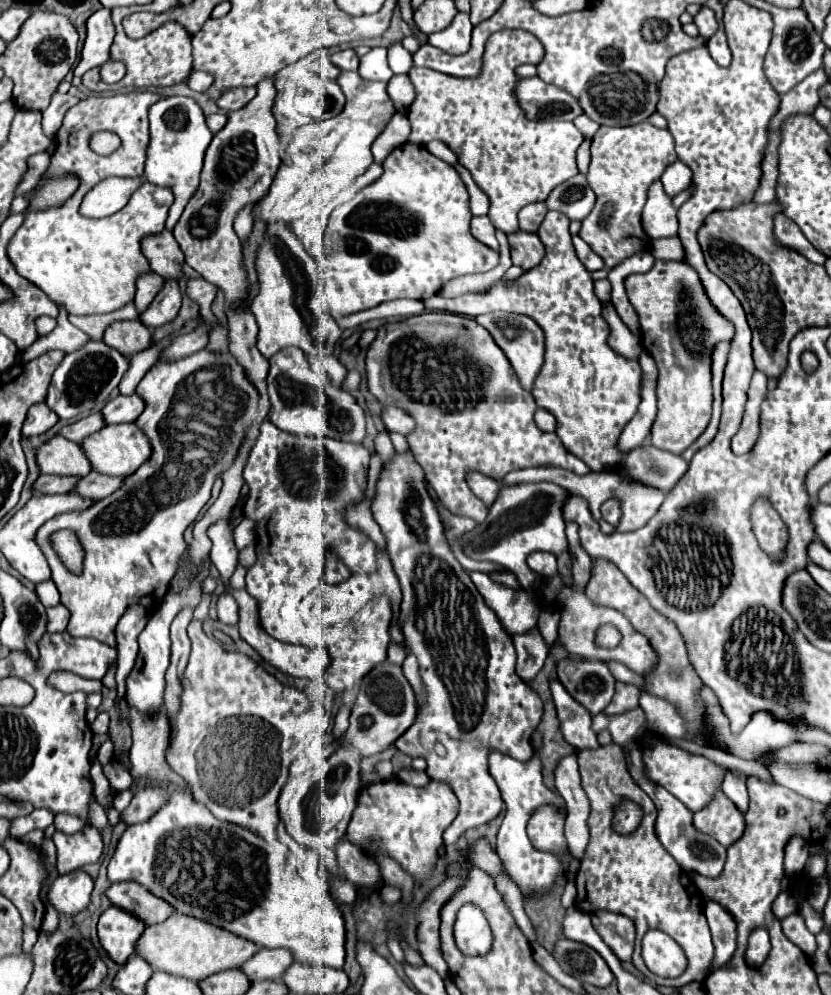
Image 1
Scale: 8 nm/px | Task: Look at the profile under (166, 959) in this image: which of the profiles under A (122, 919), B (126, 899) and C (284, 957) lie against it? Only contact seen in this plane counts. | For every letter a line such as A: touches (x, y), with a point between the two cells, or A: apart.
A: touches (138, 939)
B: touches (162, 921)
C: touches (249, 958)

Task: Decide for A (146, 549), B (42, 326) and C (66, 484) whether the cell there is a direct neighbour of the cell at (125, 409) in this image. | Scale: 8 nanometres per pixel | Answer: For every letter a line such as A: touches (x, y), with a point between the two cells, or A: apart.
A: touches (144, 404)
B: apart
C: apart

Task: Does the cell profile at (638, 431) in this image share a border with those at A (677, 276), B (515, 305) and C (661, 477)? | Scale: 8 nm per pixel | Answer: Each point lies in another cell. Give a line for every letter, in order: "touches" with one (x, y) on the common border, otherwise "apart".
A: touches (656, 390)
B: touches (636, 409)
C: touches (636, 447)

